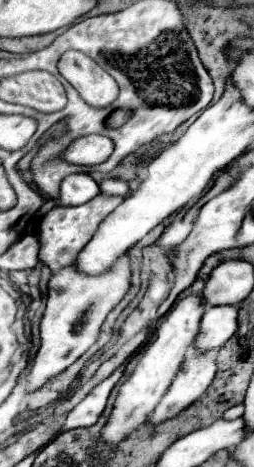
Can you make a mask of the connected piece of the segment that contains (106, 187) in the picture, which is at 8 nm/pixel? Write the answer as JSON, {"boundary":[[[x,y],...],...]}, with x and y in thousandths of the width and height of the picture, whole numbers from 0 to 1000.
{"boundary":[[[413,385],[398,394],[398,407],[406,415],[429,415],[429,420],[492,420],[508,411],[508,398],[500,390],[476,390],[476,385]]]}

